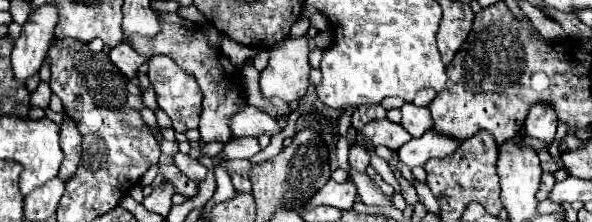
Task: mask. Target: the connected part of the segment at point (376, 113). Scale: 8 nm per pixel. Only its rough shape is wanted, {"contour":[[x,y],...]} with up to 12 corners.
{"contour":[[381,105],[361,106],[352,115],[357,130],[370,121],[386,118]]}

